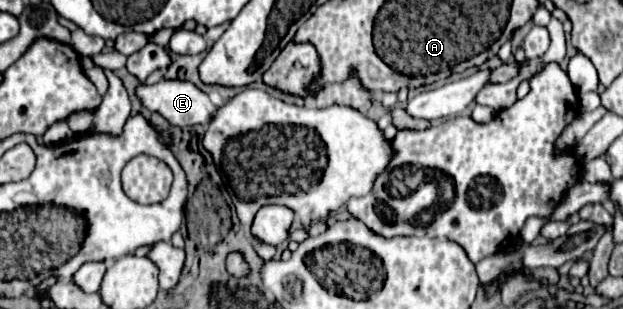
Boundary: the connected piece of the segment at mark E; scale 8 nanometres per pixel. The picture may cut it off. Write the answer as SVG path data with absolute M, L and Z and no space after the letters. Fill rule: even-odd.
M160 81L156 85L140 85L136 95L150 111L160 113L176 127L208 125L218 107L190 81Z

